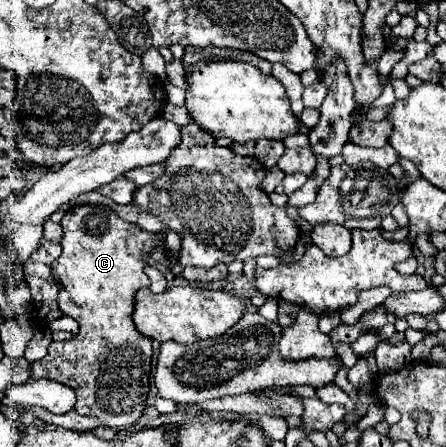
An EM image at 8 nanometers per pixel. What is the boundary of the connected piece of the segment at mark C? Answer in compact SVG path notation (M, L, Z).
M74 206L70 208L62 218L64 236L60 240L62 254L52 264L52 276L60 284L58 292L58 306L62 314L72 316L80 324L80 332L64 342L52 342L48 348L48 354L32 362L30 374L42 374L42 378L56 380L60 384L66 384L74 388L76 392L76 412L86 416L96 416L102 420L104 426L112 428L126 428L134 424L136 418L142 416L146 396L148 396L148 378L150 378L150 366L152 366L152 340L142 336L134 322L134 296L140 288L148 288L150 280L144 274L144 268L150 264L148 256L158 246L158 238L162 234L150 234L138 228L136 224L130 224L122 220L112 208L108 206Z

